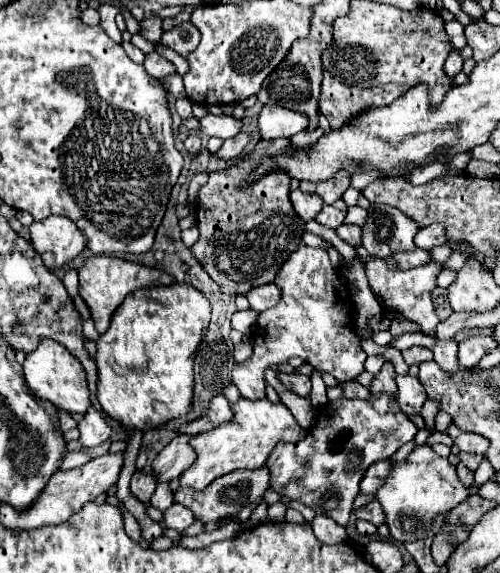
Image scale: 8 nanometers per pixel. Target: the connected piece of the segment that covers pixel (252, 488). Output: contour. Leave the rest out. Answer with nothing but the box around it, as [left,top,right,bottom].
[174,467,270,523]

